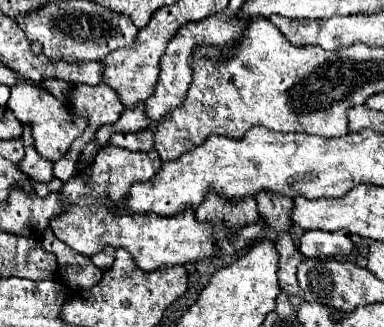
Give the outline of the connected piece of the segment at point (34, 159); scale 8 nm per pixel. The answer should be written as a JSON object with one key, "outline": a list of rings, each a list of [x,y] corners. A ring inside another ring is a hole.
{"outline":[[[24,125],[24,133],[22,133],[22,139],[24,139],[24,149],[26,149],[26,155],[24,159],[18,163],[18,169],[22,173],[26,173],[30,179],[34,181],[50,181],[52,179],[52,163],[46,161],[44,157],[38,155],[38,151],[34,149],[34,137],[32,137],[32,129],[30,125]]]}

